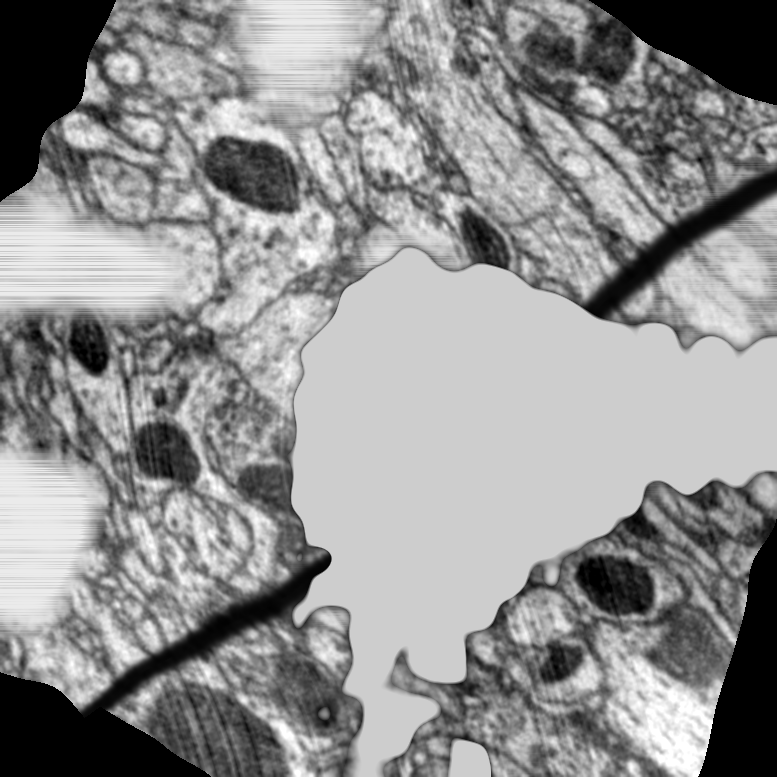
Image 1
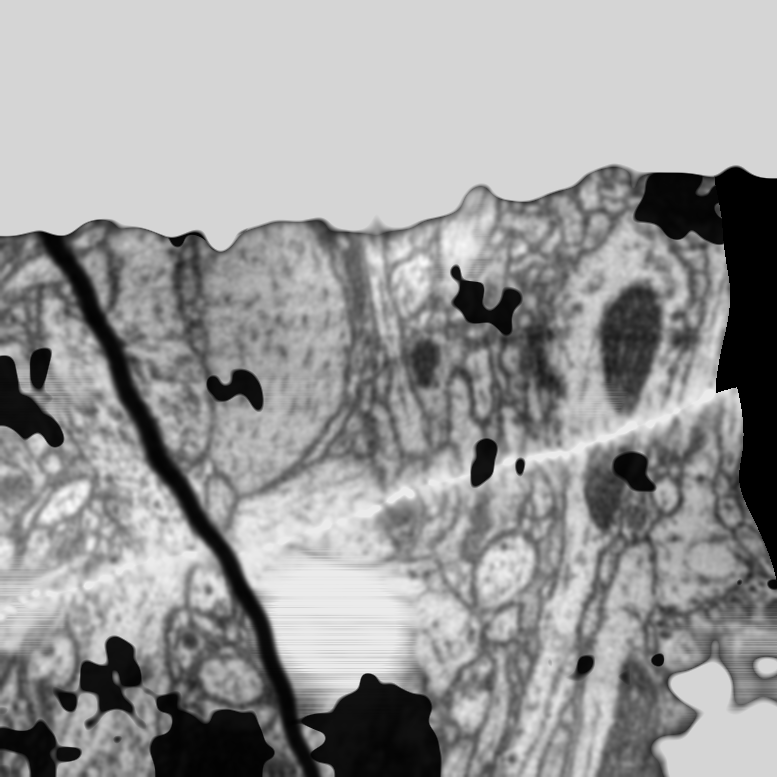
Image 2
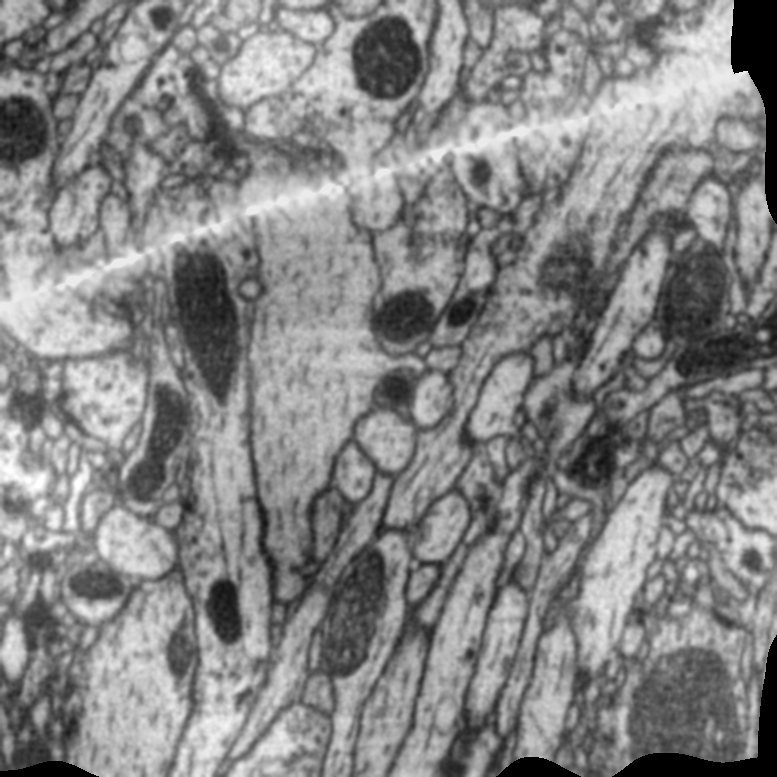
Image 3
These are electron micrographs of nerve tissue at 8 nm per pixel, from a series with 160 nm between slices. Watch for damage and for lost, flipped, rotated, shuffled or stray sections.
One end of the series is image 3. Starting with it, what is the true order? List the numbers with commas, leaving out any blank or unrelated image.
3, 1, 2

